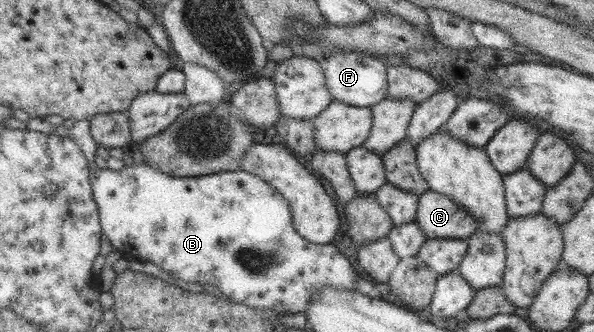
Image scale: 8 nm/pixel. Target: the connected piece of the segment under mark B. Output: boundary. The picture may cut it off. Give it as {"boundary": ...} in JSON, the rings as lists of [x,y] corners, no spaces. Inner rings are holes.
{"boundary":[[[90,121],[76,122],[68,136],[81,149],[91,168],[90,181],[100,210],[101,233],[127,261],[150,261],[183,281],[215,285],[233,302],[257,309],[305,313],[311,296],[319,294],[323,286],[359,292],[356,282],[361,276],[347,256],[341,255],[333,245],[314,244],[303,239],[293,226],[289,202],[261,176],[239,169],[197,178],[177,177],[143,161],[125,166],[120,172],[102,170],[96,165],[98,144],[90,133]]]}

